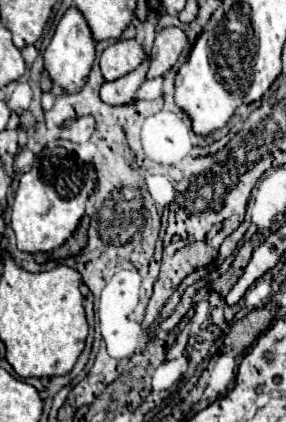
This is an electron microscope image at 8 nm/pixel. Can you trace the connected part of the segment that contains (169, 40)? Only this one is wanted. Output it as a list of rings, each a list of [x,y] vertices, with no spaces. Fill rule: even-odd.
[[[164,28],[156,34],[152,52],[150,52],[150,68],[146,78],[158,78],[164,76],[178,60],[182,48],[186,46],[186,34],[180,28]]]

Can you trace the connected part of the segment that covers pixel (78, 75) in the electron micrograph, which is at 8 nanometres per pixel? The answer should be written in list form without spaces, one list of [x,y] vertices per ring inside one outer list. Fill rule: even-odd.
[[[70,6],[64,12],[64,16],[60,18],[54,36],[48,44],[48,48],[44,50],[44,68],[50,74],[52,82],[58,82],[62,86],[62,90],[66,90],[66,92],[78,92],[94,62],[94,46],[96,46],[96,40],[90,32],[90,26],[88,26],[84,14],[76,6]]]

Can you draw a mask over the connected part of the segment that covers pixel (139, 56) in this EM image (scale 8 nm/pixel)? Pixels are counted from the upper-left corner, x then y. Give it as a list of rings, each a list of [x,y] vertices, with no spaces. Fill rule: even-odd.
[[[118,40],[110,44],[100,56],[100,70],[106,80],[116,80],[132,70],[136,70],[142,60],[146,58],[140,42],[132,40]]]

